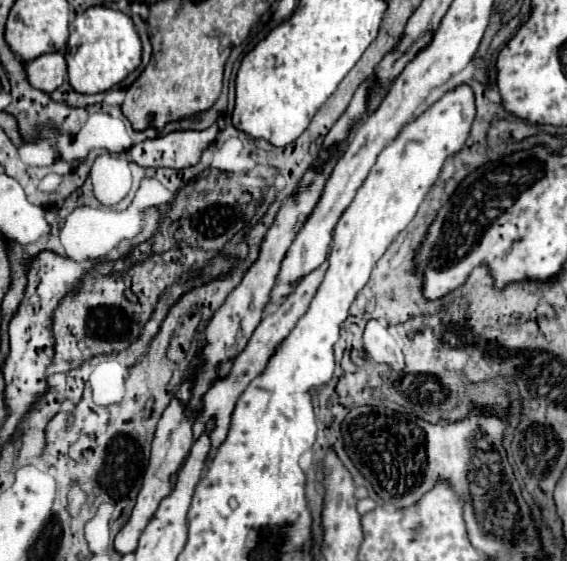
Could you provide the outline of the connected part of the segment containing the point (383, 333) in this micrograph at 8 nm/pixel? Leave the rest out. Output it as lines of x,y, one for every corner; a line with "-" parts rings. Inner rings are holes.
369,321
363,335
363,345
367,355
375,363
385,363
393,371
403,371
405,361
397,341
389,335
389,329
381,321

